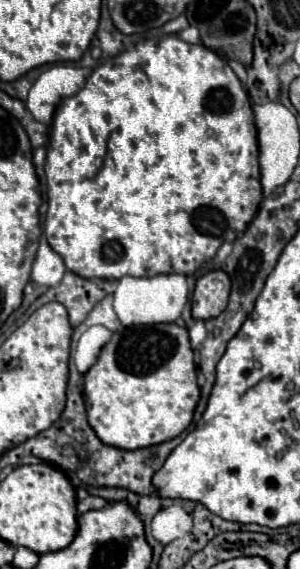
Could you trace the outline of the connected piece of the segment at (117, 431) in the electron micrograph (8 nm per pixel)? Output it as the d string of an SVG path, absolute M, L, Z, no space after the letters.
M175 323L131 327L113 333L109 343L101 349L97 363L85 373L83 379L83 397L91 429L103 443L125 451L153 447L177 437L191 423L195 405L199 401L199 385L189 335L185 327L179 327Z

